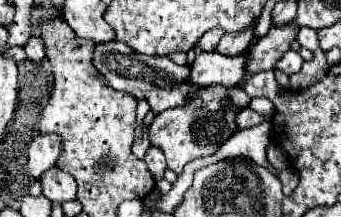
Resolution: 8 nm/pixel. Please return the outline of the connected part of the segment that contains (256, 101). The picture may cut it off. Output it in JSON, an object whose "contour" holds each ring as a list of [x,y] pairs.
{"contour":[[[266,97],[253,98],[250,108],[265,116],[271,116],[275,111],[273,103]]]}

